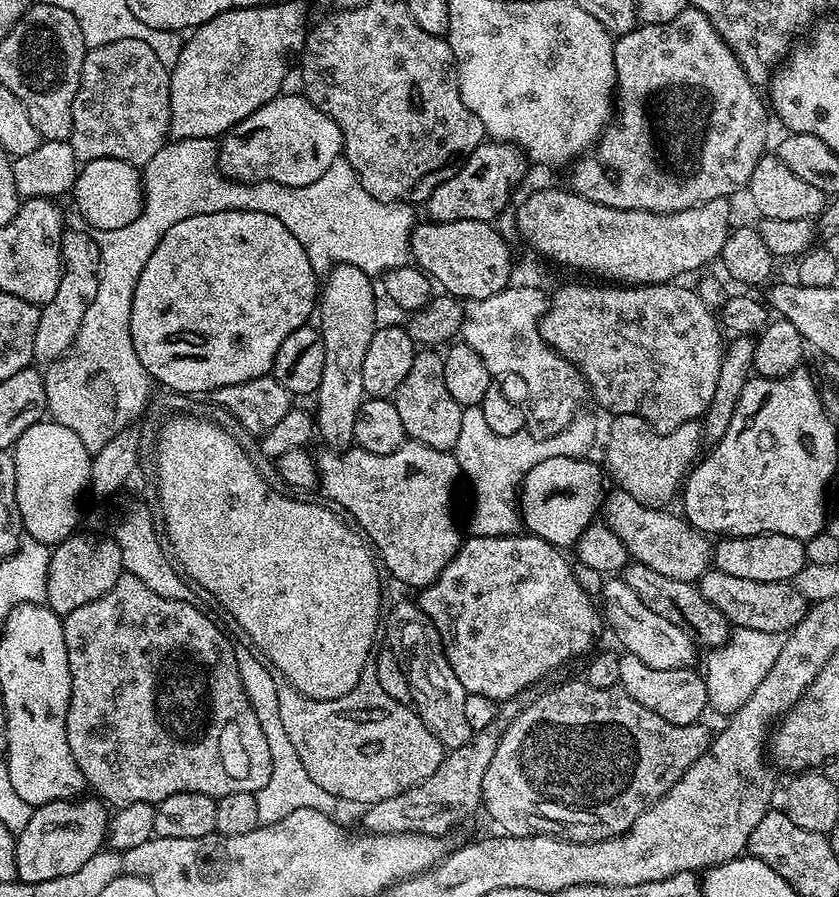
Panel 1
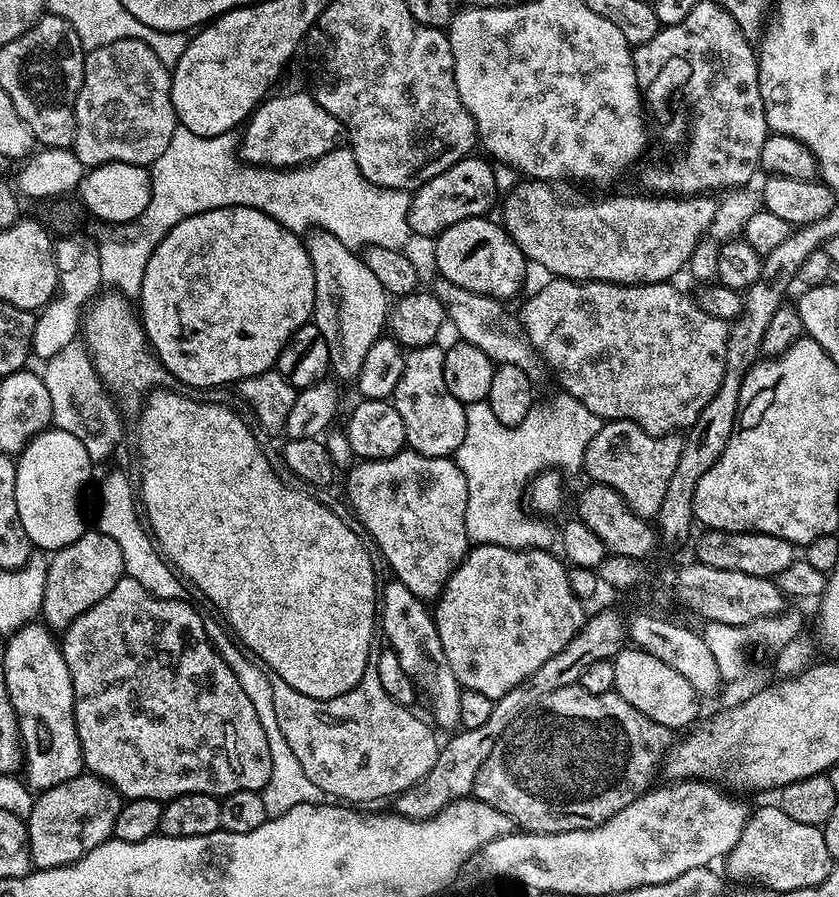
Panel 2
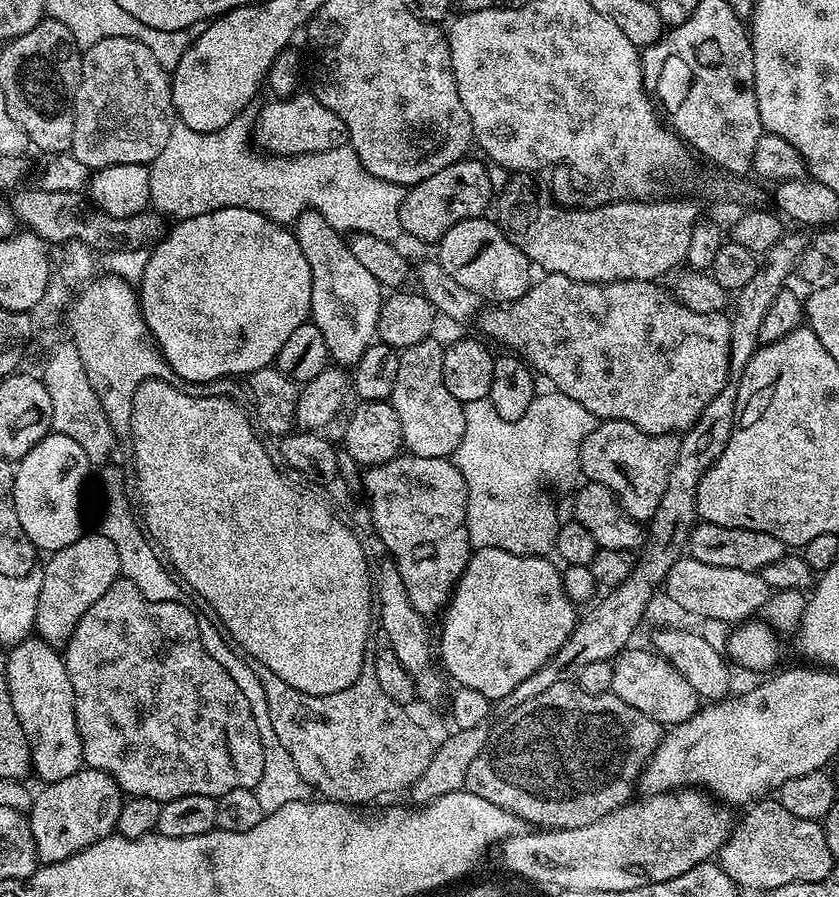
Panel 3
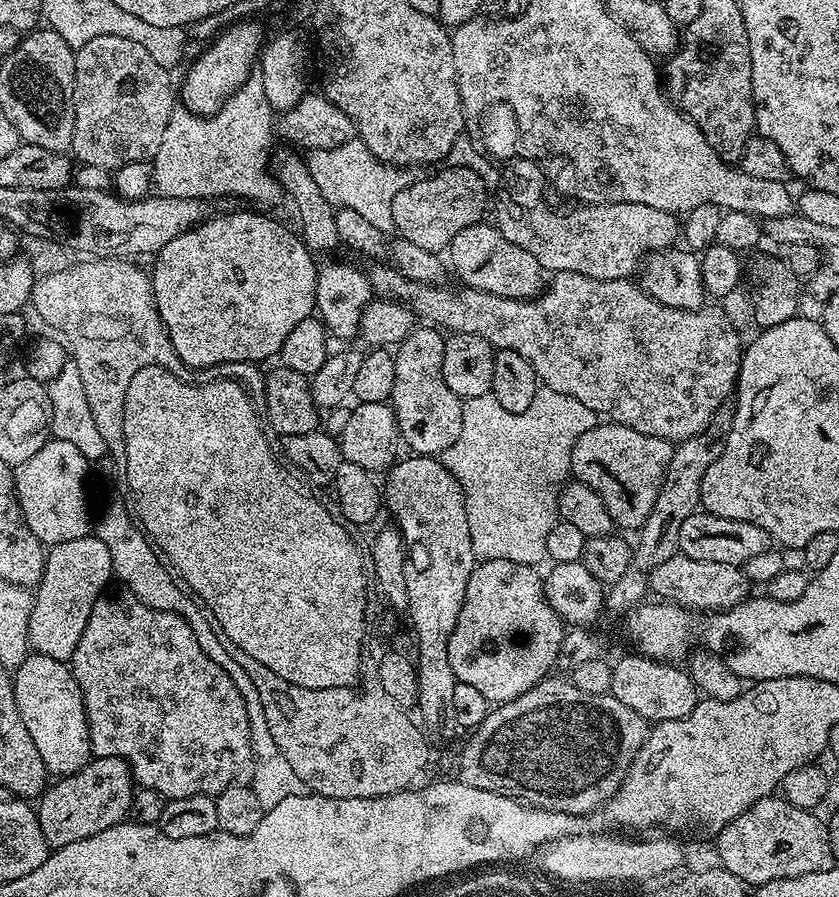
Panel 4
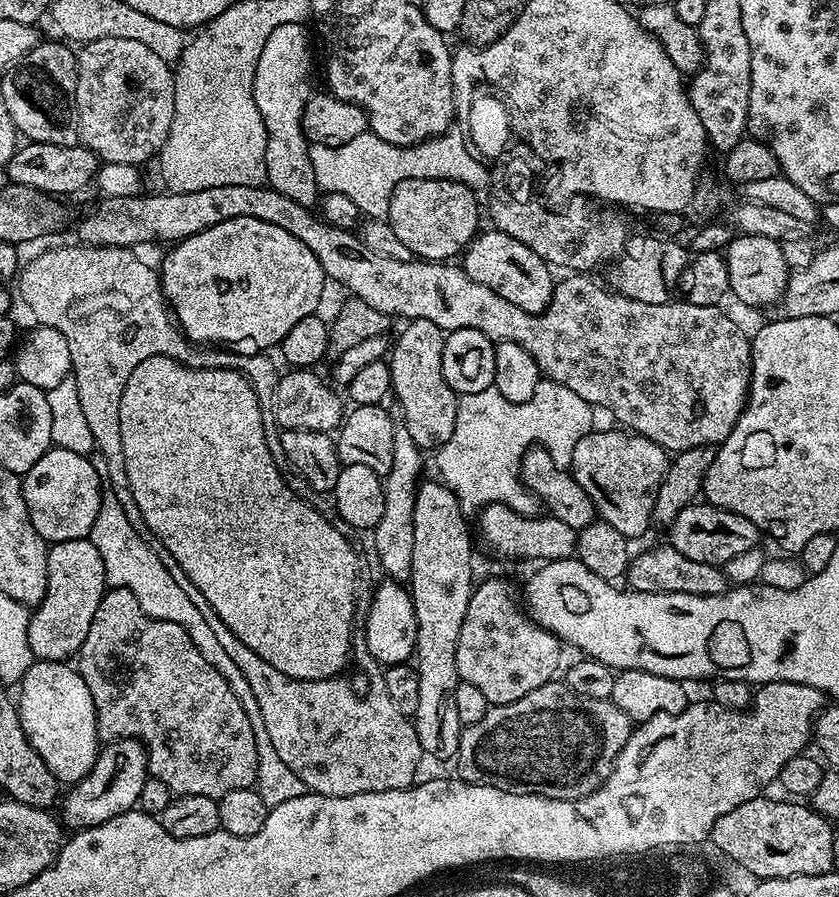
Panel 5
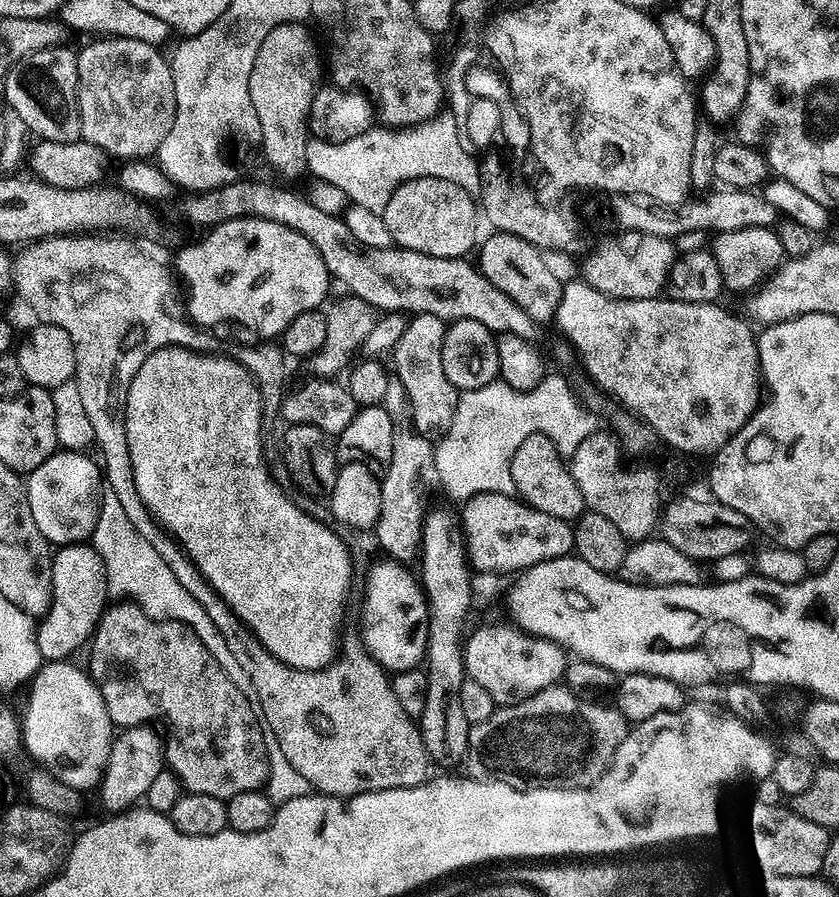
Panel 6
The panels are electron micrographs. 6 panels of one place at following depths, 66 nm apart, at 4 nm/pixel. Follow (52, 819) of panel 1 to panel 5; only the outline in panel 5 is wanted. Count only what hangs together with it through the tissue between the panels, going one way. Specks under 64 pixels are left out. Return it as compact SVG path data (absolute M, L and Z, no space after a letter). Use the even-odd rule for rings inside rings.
M116 738L105 743L91 771L63 793L62 824L65 829L93 828L139 805L142 786L150 779L148 749L139 740Z

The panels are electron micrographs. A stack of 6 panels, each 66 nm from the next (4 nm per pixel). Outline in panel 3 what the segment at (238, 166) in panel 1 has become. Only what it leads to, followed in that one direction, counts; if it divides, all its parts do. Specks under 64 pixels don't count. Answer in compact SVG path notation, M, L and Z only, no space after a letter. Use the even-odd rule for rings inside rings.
M315 94L300 95L272 98L260 116L258 112L254 120L254 140L265 153L279 158L300 158L313 152L334 150L345 143L348 131L342 118L322 106Z

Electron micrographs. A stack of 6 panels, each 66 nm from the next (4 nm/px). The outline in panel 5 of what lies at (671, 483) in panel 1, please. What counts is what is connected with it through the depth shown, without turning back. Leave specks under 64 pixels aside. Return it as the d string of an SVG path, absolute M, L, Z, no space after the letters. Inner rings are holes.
M593 430L585 434L582 442L574 446L570 471L578 486L586 490L597 517L614 526L618 534L635 538L653 527L654 502L670 456L665 448L645 436L637 436L628 430L616 431L620 432Z

